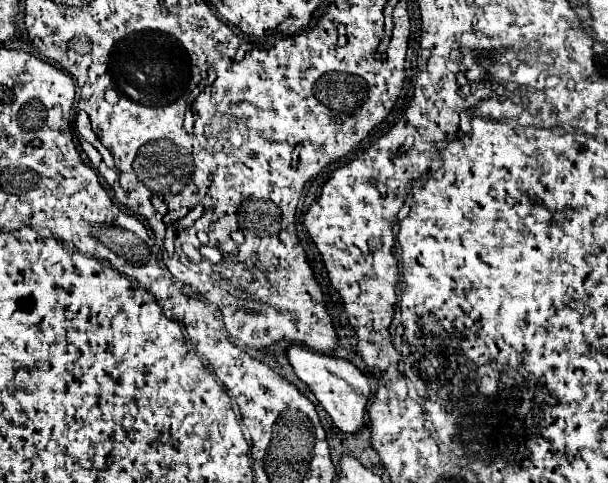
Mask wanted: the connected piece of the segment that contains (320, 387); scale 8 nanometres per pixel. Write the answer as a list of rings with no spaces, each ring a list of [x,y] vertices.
[[[291,346],[287,350],[287,358],[289,358],[297,378],[303,380],[311,388],[311,392],[315,394],[319,404],[331,416],[333,424],[339,430],[349,432],[349,434],[359,432],[361,426],[365,424],[365,408],[367,408],[367,400],[371,396],[371,386],[369,386],[369,380],[363,376],[363,372],[349,360],[319,354],[309,348],[301,348],[301,346]]]

